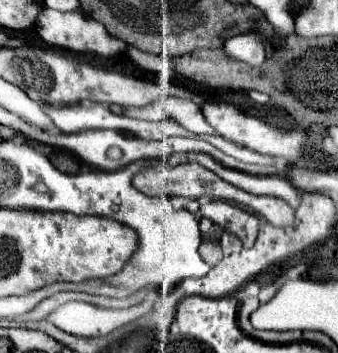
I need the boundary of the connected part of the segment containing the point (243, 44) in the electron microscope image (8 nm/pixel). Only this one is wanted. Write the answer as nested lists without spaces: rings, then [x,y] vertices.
[[[240,33],[224,43],[224,53],[230,59],[258,67],[264,61],[264,41],[266,37],[260,33]]]

